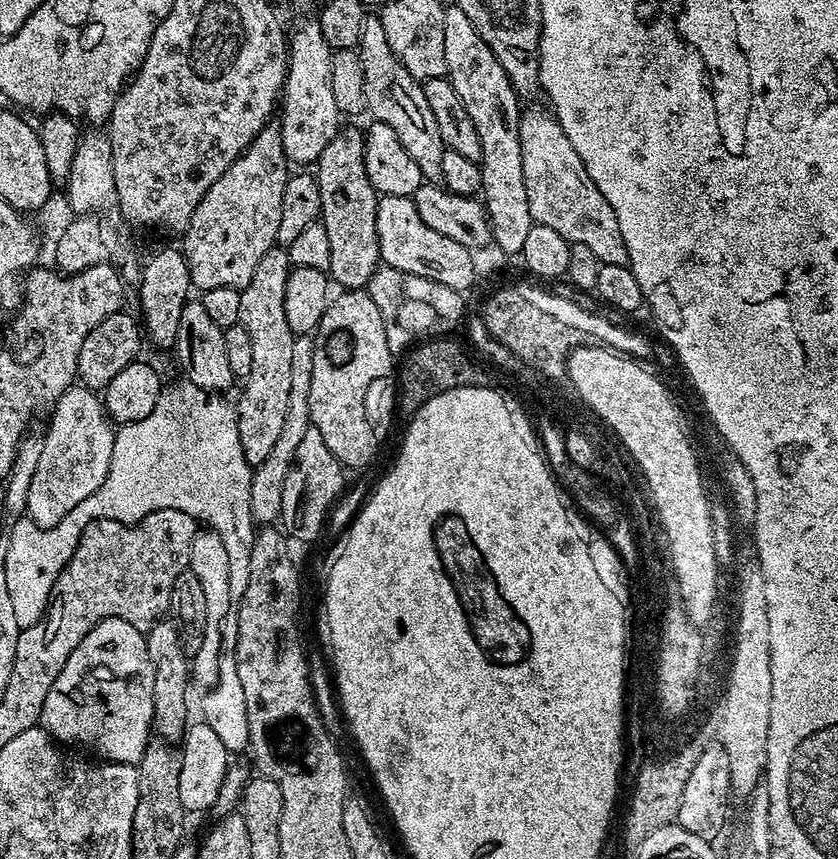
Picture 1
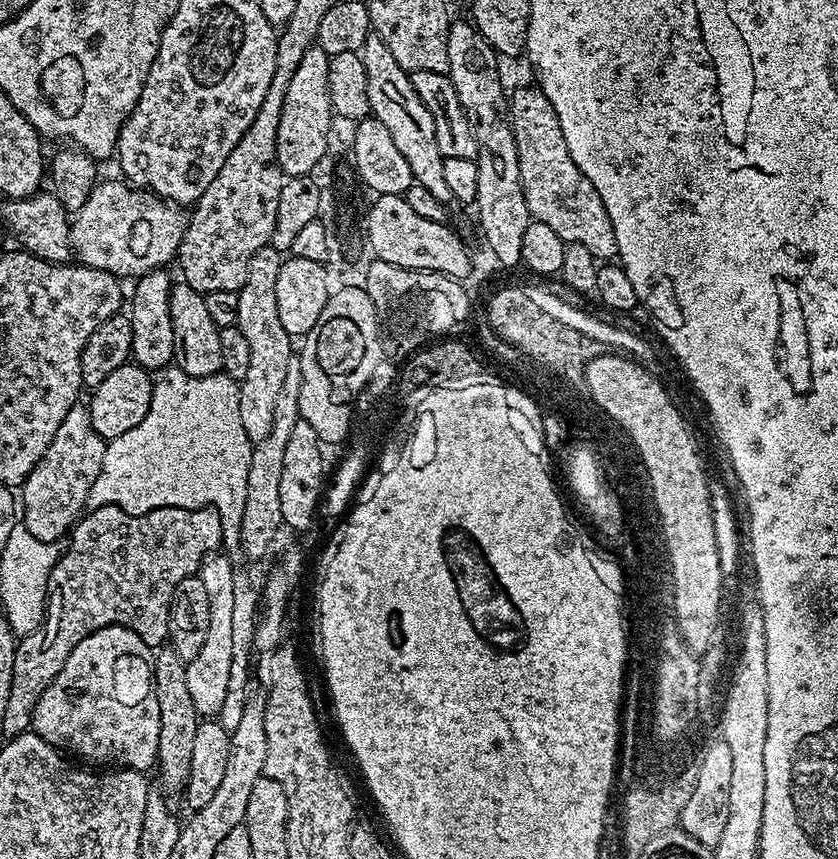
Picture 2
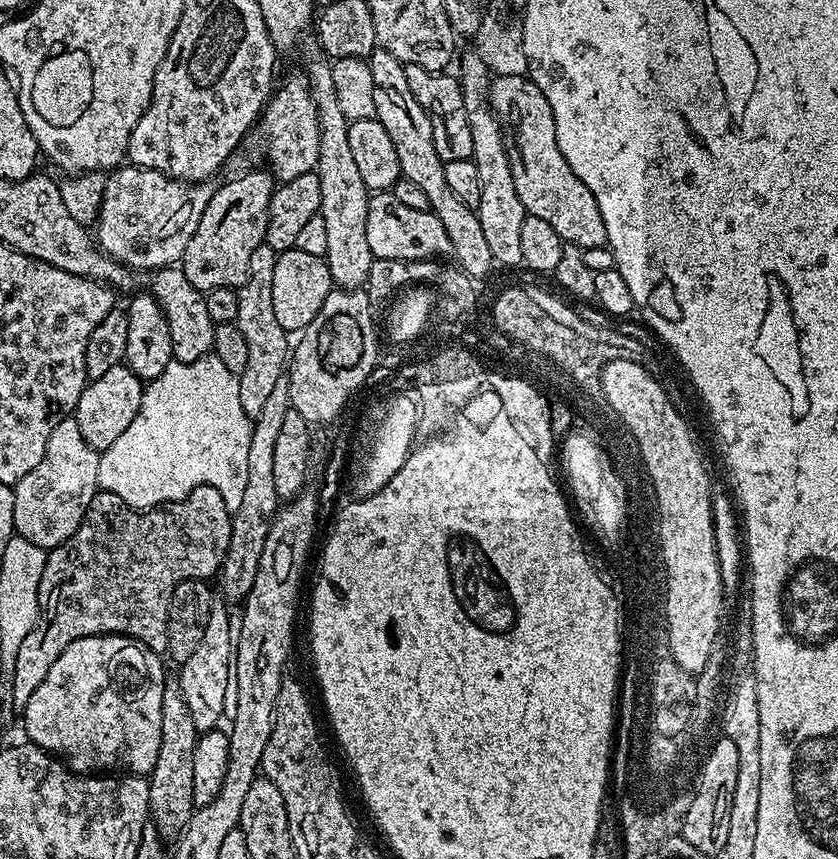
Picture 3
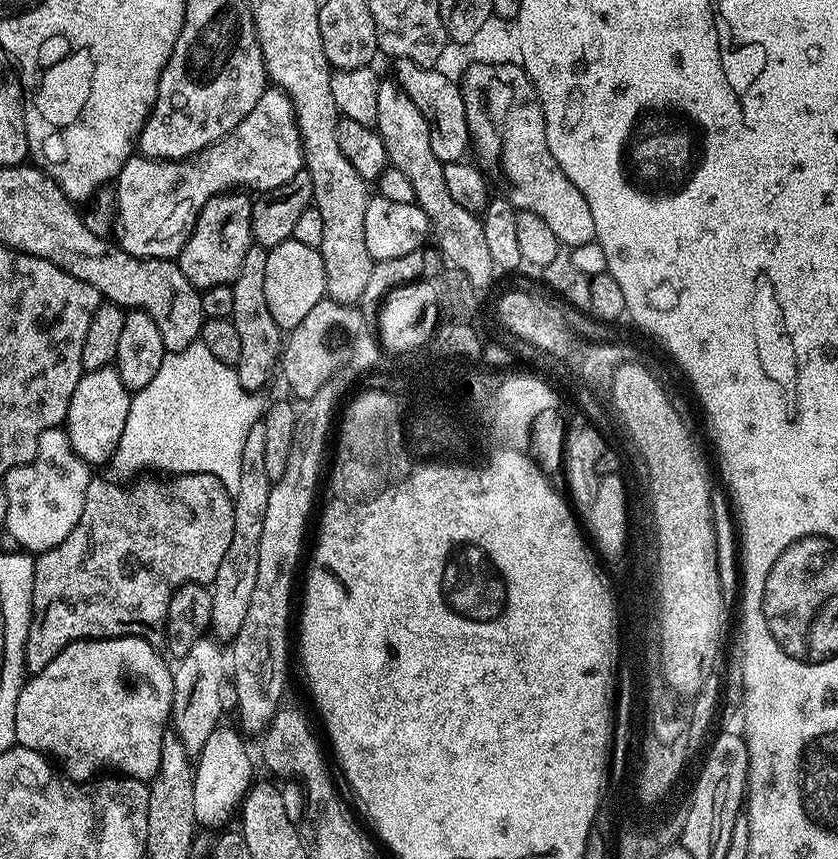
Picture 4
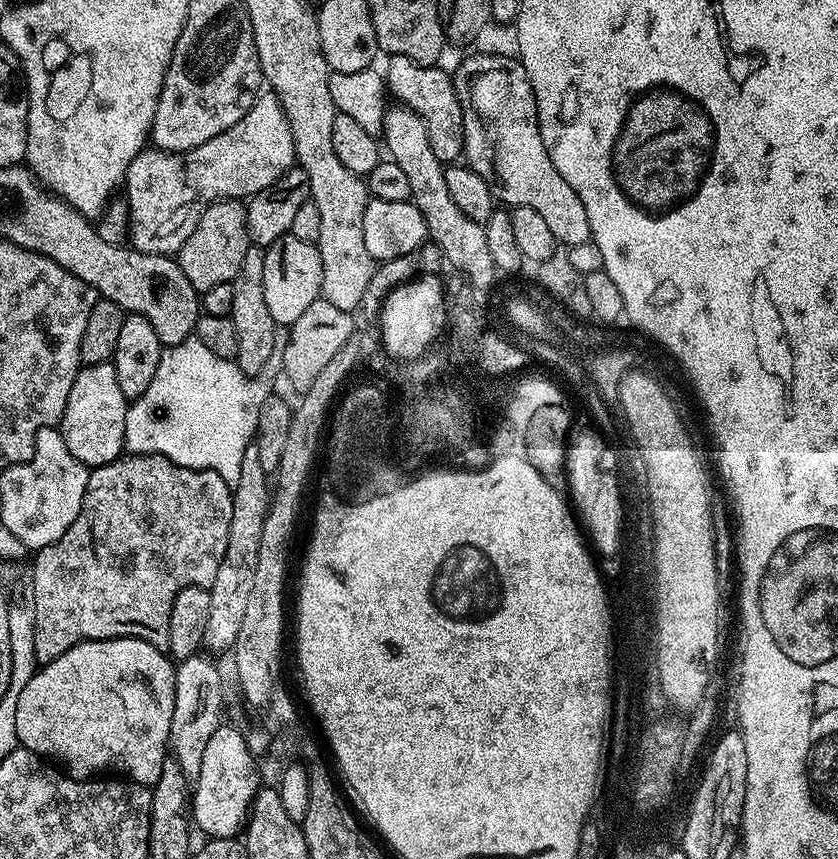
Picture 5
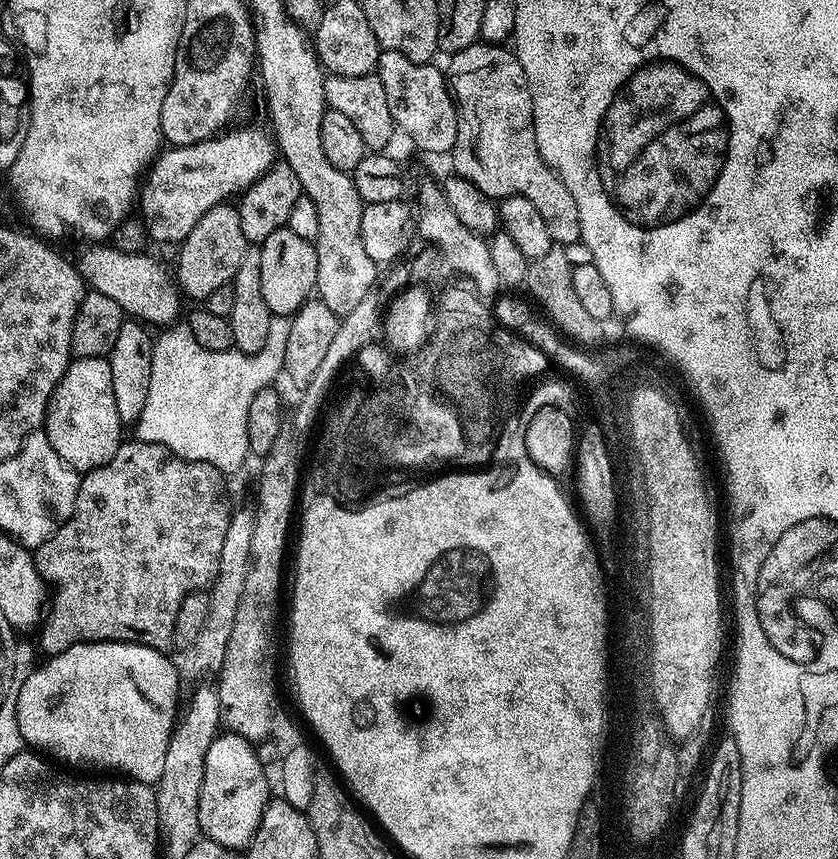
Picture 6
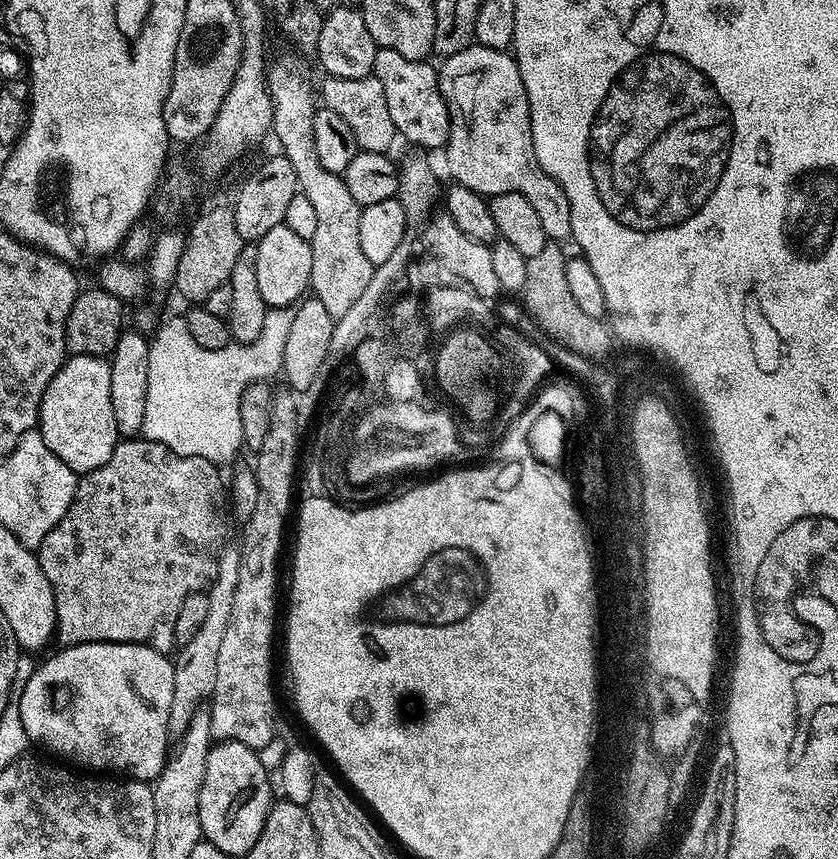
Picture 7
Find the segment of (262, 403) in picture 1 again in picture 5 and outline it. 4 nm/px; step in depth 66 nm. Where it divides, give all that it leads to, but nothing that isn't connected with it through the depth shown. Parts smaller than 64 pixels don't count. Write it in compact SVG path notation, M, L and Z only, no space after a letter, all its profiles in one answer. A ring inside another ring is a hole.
M249 246L246 258L242 258L242 270L232 280L234 290L234 306L231 318L234 322L234 331L238 333L238 354L236 360L243 370L245 377L255 377L255 372L260 372L272 360L272 355L277 355L278 340L276 332L278 326L274 318L270 318L270 309L266 307L266 294L262 290L262 266L264 265L264 248Z

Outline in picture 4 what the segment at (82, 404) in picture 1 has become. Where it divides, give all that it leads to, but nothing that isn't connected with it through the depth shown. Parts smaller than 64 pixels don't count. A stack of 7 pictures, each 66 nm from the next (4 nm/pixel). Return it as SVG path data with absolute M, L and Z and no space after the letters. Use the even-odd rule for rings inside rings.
M63 427L51 428L38 438L38 454L29 462L7 472L2 478L6 494L6 522L3 527L24 550L43 550L58 546L78 526L86 506L86 486L93 473L74 450Z

